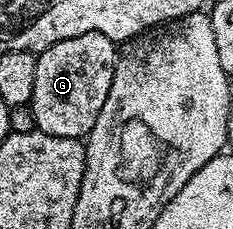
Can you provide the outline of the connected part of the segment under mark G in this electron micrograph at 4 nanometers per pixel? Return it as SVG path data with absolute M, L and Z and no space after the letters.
M84 32L84 36L60 40L60 44L52 44L52 48L41 51L36 57L36 88L32 88L29 105L35 113L37 129L61 138L85 139L92 124L96 124L96 116L100 116L100 108L104 108L104 100L108 100L108 88L112 88L117 59L115 42L100 32Z

